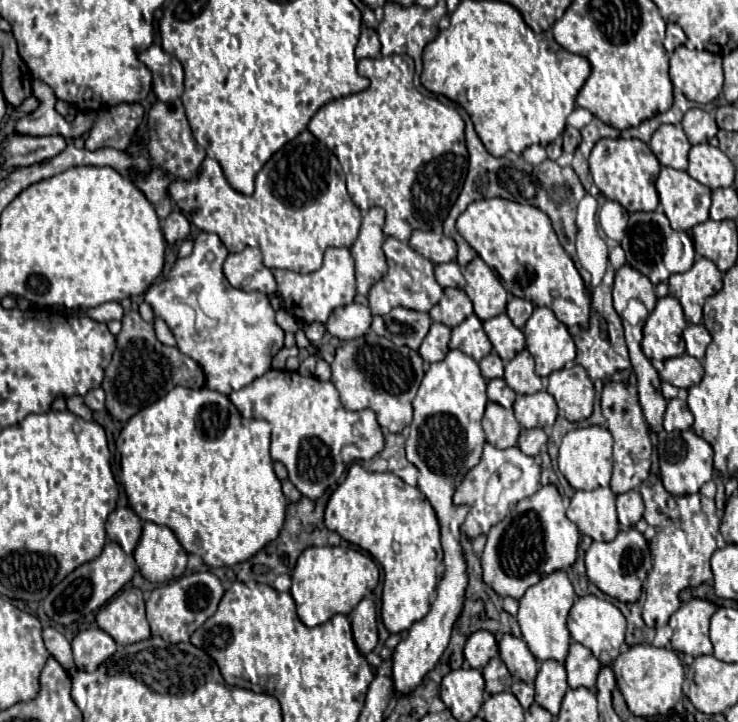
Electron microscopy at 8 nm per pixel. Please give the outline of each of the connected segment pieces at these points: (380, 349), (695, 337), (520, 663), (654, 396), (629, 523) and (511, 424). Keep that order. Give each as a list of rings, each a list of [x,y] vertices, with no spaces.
[[[371,331],[363,337],[341,341],[331,363],[331,383],[337,387],[341,403],[349,411],[373,409],[377,413],[379,425],[385,431],[399,433],[411,423],[411,401],[425,375],[423,365],[425,361],[417,351],[409,347],[397,347],[389,339],[379,337]]]
[[[687,325],[683,331],[683,339],[687,343],[687,355],[703,361],[705,349],[711,343],[711,335],[703,325]]]
[[[505,633],[499,641],[499,655],[501,655],[501,661],[507,665],[509,673],[513,675],[513,679],[533,685],[539,661],[533,657],[533,653],[529,651],[523,639],[517,639],[511,633]]]
[[[623,321],[625,327],[625,341],[631,357],[633,371],[637,375],[637,389],[639,389],[639,401],[645,413],[645,421],[653,433],[659,433],[663,429],[663,413],[667,407],[667,399],[661,395],[661,379],[655,367],[649,363],[649,359],[641,351],[641,337],[643,337],[643,325],[629,325]]]
[[[627,491],[623,495],[617,495],[617,515],[621,529],[633,527],[643,517],[643,499],[639,491]]]
[[[487,403],[483,415],[483,429],[487,441],[497,449],[507,449],[517,443],[517,435],[521,431],[513,409],[505,409],[499,403]]]

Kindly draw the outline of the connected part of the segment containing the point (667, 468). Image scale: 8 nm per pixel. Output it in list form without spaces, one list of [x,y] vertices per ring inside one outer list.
[[[691,429],[681,433],[667,433],[661,445],[659,463],[661,463],[661,481],[671,495],[697,493],[713,477],[713,449]]]

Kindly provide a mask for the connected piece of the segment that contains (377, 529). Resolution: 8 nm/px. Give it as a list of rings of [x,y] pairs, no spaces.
[[[353,463],[345,481],[329,495],[325,527],[371,553],[381,563],[384,570],[381,618],[391,633],[405,633],[429,613],[443,547],[437,515],[417,487],[407,485],[391,471],[365,471],[359,463]]]

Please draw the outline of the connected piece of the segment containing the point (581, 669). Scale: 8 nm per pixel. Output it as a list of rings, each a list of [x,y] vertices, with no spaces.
[[[571,641],[569,653],[565,659],[567,669],[567,683],[569,687],[589,687],[593,689],[593,683],[597,681],[597,671],[601,669],[601,663],[593,657],[593,653],[583,647],[577,641]]]

